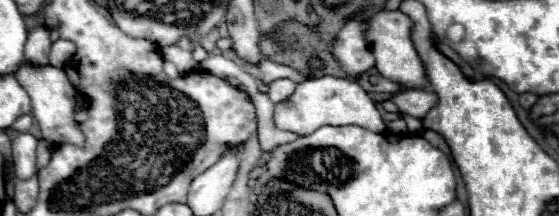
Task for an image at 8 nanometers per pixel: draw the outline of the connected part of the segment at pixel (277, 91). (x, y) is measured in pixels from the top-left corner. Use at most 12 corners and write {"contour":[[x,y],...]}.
{"contour":[[283,78],[271,82],[267,94],[277,102],[287,100],[295,82]]}

